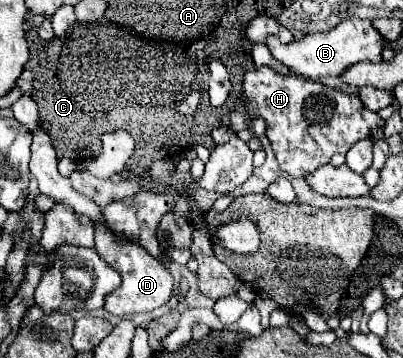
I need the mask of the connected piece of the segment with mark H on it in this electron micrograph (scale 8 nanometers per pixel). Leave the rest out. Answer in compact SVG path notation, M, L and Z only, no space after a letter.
M269 67L245 73L245 103L231 111L231 129L247 129L245 119L261 115L267 121L267 137L279 167L289 177L305 177L319 165L329 163L335 153L345 153L353 143L369 139L375 127L385 127L385 119L371 113L351 95L299 77L279 75Z

